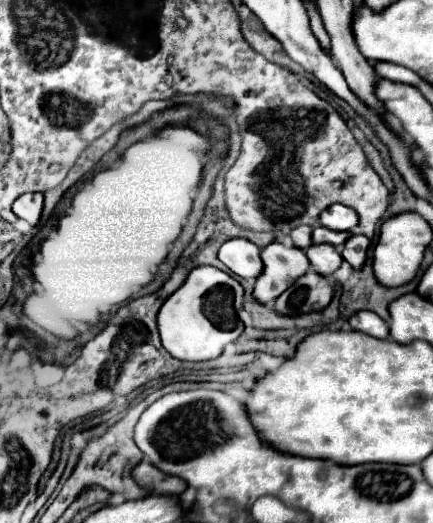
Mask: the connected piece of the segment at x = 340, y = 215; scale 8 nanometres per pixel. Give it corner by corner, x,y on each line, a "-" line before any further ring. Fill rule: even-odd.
334,203
330,205
322,215
320,221
324,227
328,229
336,229
336,231
352,231
358,225
358,213
352,207

